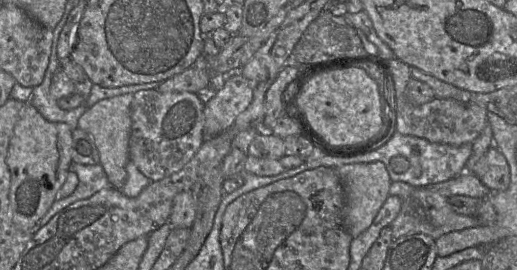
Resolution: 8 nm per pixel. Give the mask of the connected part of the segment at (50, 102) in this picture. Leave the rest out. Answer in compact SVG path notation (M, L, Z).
M62 17L53 30L53 42L51 47L51 55L49 65L45 72L44 79L41 84L33 88L30 103L38 110L38 112L50 122L63 122L68 124L71 129L78 127L78 120L85 112L87 107L82 104L71 110L63 110L57 100L50 93L52 77L57 70L60 69L60 61L57 57L57 47L60 33L66 23L68 17Z

